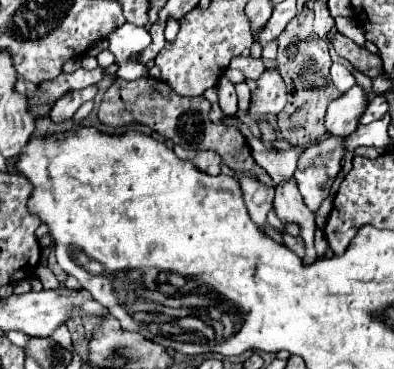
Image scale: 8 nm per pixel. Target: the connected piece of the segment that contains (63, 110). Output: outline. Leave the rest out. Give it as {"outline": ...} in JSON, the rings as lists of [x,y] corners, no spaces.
{"outline":[[[89,86],[89,88],[77,90],[77,92],[65,94],[61,100],[57,100],[55,108],[51,110],[51,120],[53,120],[53,122],[65,122],[65,120],[71,120],[73,114],[77,112],[77,108],[79,108],[83,102],[93,100],[95,92],[97,92],[97,88],[95,88],[95,86]]]}

